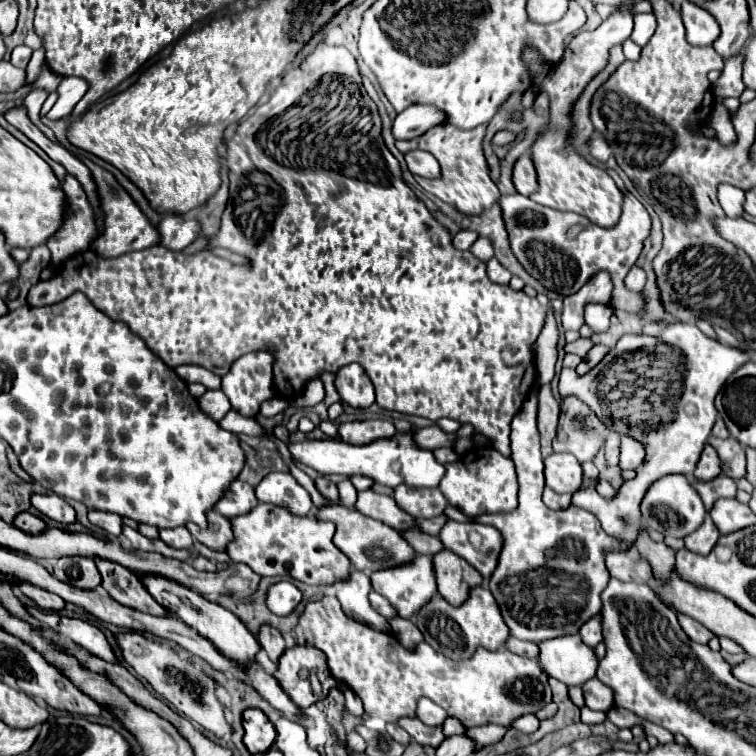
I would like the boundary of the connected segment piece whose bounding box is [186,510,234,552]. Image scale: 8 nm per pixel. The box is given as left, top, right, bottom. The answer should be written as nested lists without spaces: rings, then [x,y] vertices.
[[[210,510],[210,514],[208,514],[208,530],[200,530],[196,524],[188,524],[186,528],[192,532],[194,540],[198,540],[204,546],[218,550],[218,552],[226,552],[228,542],[232,542],[232,538],[234,538],[230,520],[224,518],[222,514],[216,514],[214,510]]]

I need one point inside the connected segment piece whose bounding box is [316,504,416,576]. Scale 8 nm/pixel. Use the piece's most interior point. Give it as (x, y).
(370, 545)

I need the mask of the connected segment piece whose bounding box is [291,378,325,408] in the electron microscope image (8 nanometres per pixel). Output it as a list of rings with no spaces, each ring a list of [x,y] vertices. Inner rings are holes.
[[[314,378],[314,380],[310,380],[310,382],[306,384],[306,388],[304,388],[302,396],[300,396],[298,400],[292,400],[291,405],[299,408],[302,406],[310,408],[310,406],[318,404],[319,399],[324,399],[324,397],[325,389],[324,384],[322,384],[322,380],[320,380],[320,378]]]

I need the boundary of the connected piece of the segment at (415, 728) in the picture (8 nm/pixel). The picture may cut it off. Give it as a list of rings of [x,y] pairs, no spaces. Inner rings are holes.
[[[402,717],[398,722],[402,728],[411,736],[413,740],[424,745],[437,748],[444,740],[442,726],[429,727],[418,717]],[[410,724],[410,726],[408,726]]]

